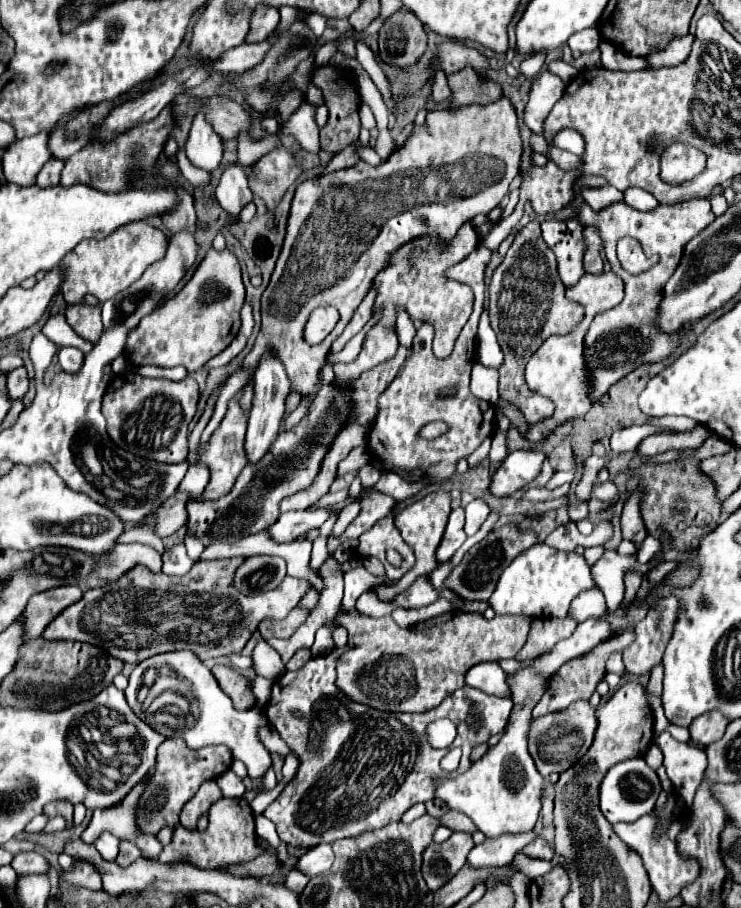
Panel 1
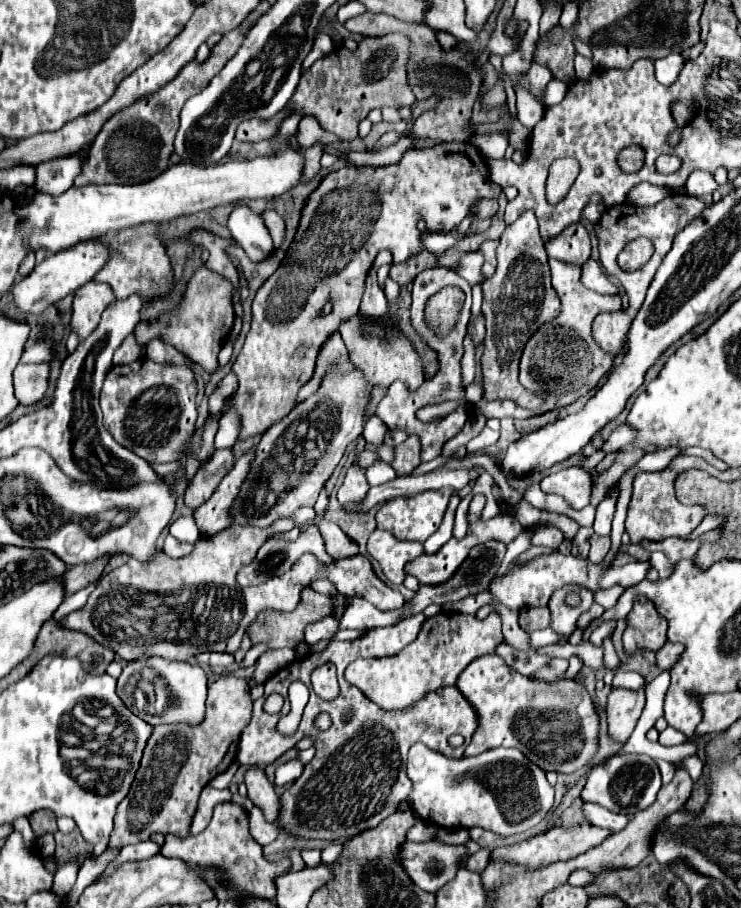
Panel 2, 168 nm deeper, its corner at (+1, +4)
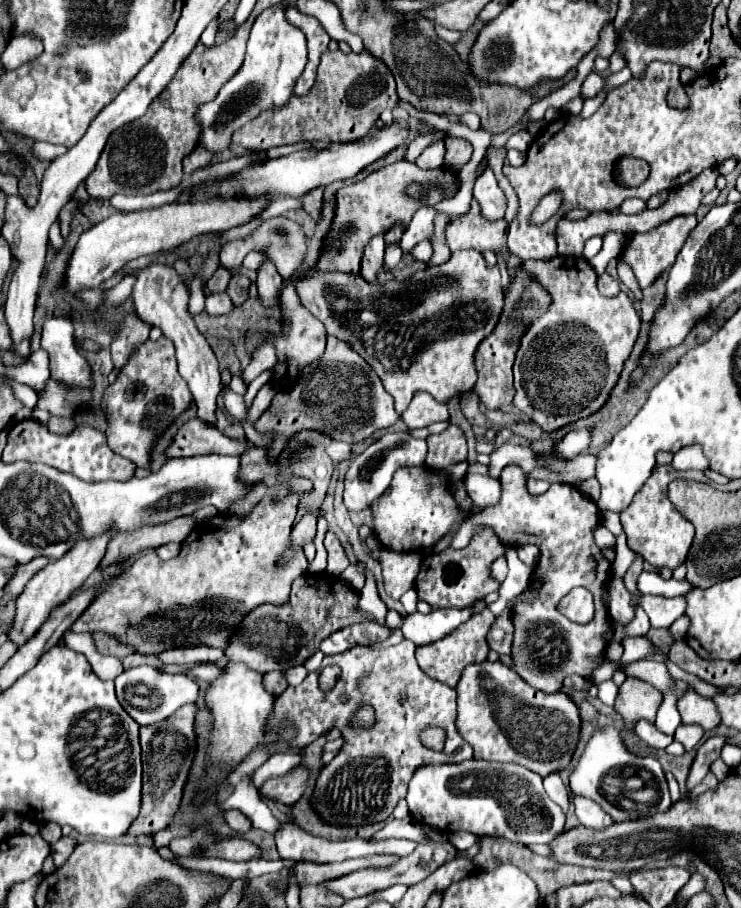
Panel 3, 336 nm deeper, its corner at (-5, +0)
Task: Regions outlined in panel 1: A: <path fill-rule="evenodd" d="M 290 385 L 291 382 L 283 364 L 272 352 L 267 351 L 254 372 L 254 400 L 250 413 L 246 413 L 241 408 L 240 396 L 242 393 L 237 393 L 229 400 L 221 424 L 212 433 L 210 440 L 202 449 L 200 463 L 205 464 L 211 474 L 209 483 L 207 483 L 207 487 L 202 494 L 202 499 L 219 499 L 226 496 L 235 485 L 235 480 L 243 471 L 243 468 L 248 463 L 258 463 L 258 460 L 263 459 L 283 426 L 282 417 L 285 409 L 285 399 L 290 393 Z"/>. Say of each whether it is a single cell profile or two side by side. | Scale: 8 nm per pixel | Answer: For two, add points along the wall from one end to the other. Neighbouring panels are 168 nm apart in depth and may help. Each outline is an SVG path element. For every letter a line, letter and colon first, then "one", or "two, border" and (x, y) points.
A: two, border (249, 414), (243, 444), (248, 462)

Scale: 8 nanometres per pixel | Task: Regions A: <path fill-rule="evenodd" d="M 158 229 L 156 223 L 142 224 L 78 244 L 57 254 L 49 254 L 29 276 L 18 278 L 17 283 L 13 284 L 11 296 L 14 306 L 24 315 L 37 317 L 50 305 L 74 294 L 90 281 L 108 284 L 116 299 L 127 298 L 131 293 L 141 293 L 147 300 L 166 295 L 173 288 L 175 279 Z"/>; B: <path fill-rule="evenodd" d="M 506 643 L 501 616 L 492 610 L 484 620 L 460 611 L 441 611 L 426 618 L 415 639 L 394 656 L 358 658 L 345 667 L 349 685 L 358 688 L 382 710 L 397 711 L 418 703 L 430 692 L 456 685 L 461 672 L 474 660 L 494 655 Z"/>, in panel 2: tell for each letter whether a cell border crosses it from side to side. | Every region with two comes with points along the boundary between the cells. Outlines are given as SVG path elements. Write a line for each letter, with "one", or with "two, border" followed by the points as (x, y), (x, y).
A: two, border (101, 239), (100, 241), (108, 251), (107, 257), (94, 274), (93, 280)
B: one

